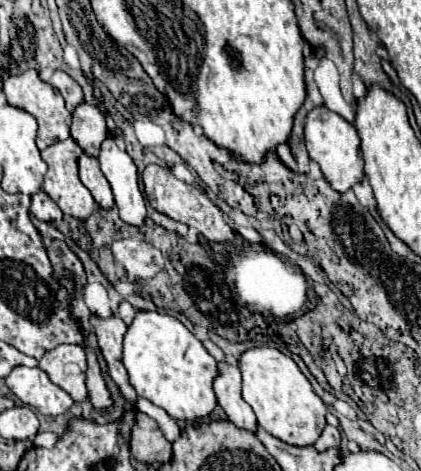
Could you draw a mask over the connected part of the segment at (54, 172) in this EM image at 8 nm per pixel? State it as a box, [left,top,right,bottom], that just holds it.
[41,139,97,219]

